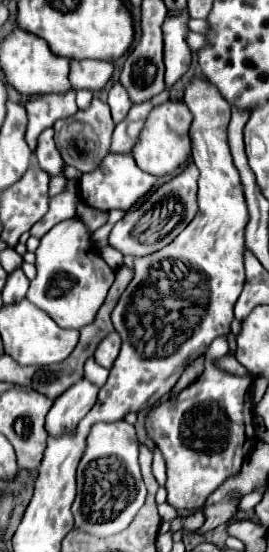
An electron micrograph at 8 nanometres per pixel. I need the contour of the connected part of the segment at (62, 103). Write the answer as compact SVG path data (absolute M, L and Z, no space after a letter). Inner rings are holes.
M67 90L65 94L43 94L33 96L27 104L27 132L25 140L31 150L35 150L35 136L39 136L45 128L53 126L55 120L67 118L77 112L75 90Z

